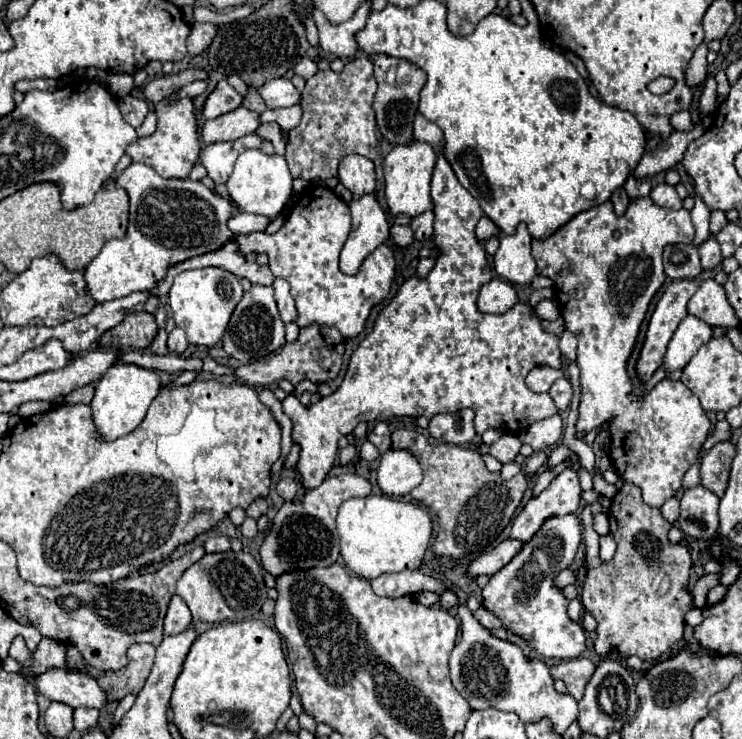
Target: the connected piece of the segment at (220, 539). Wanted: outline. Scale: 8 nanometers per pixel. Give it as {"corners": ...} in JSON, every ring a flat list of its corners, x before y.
{"corners":[[210,536,204,542,206,553,222,553,230,550,230,538,228,536]]}

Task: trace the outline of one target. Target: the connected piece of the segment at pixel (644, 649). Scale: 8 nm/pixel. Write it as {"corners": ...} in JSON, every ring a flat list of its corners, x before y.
{"corners":[[626,482,626,484,618,490,618,494,616,494,616,496,612,498,612,502,610,502,608,518,610,518,610,536,612,536,614,542,618,544,616,554,614,554,614,558,612,558,610,562,600,564,598,568,588,570,586,580,584,580,584,586,582,586,582,604,584,604,584,608,586,608,588,612,592,612,592,614,596,616,596,620,598,620,598,628,596,628,596,634,598,634,598,636,596,636,596,642,594,642,594,650,596,650,596,654,602,656,602,658,608,656,610,652,618,652,618,656,622,656,622,658,628,658,628,656,634,656,634,654,636,654,636,656,642,658,642,660,658,660,662,654,668,654,670,648,682,638,682,634,684,634,684,614,694,608,692,594,688,592,688,580,690,580,690,568,692,568,690,552,688,552,684,546,672,546,672,544,670,544,670,540,668,540,668,530,670,530,672,524,662,516,660,508,652,508,652,506,648,506,648,504,642,502,642,492,640,492,640,488,638,488,636,484]]}

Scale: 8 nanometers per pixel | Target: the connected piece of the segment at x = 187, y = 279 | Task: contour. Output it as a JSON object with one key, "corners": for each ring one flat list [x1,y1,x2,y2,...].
{"corners":[[200,268,186,270,176,276,170,288,170,308,176,320,176,326,186,332,186,338,194,346,216,346,226,332,228,320,240,302,244,290,240,280,222,268]]}

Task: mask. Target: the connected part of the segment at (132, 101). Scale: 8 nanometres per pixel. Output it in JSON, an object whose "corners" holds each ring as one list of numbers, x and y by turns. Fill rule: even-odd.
{"corners":[[126,96,120,100,120,112,124,116,124,120,128,124,132,124,134,128,138,128,146,114,150,112,150,104,144,98,136,98,136,96]]}

